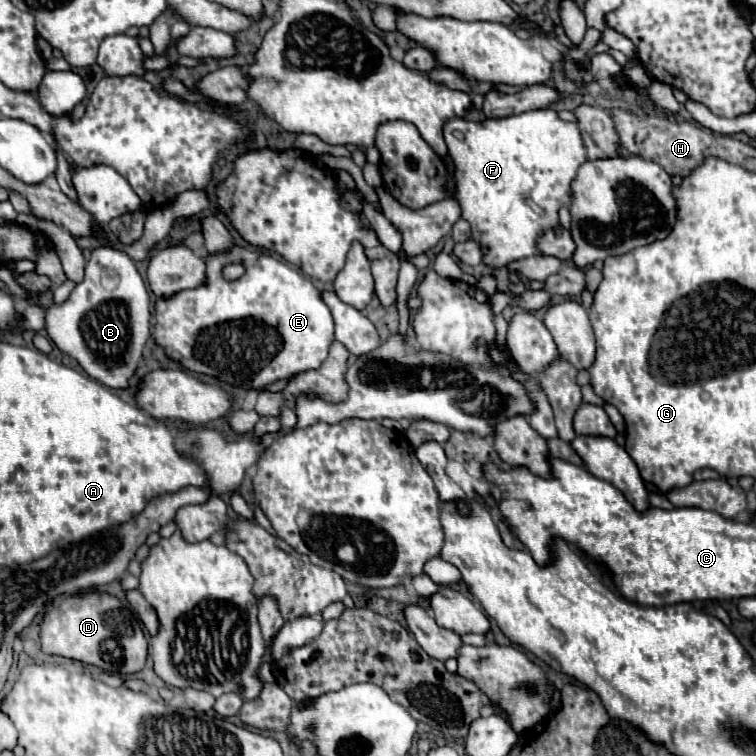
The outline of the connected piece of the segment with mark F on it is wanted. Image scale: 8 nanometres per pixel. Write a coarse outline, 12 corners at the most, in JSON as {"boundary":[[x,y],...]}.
{"boundary":[[551,109],[455,117],[455,199],[489,267],[537,255],[587,159]]}

